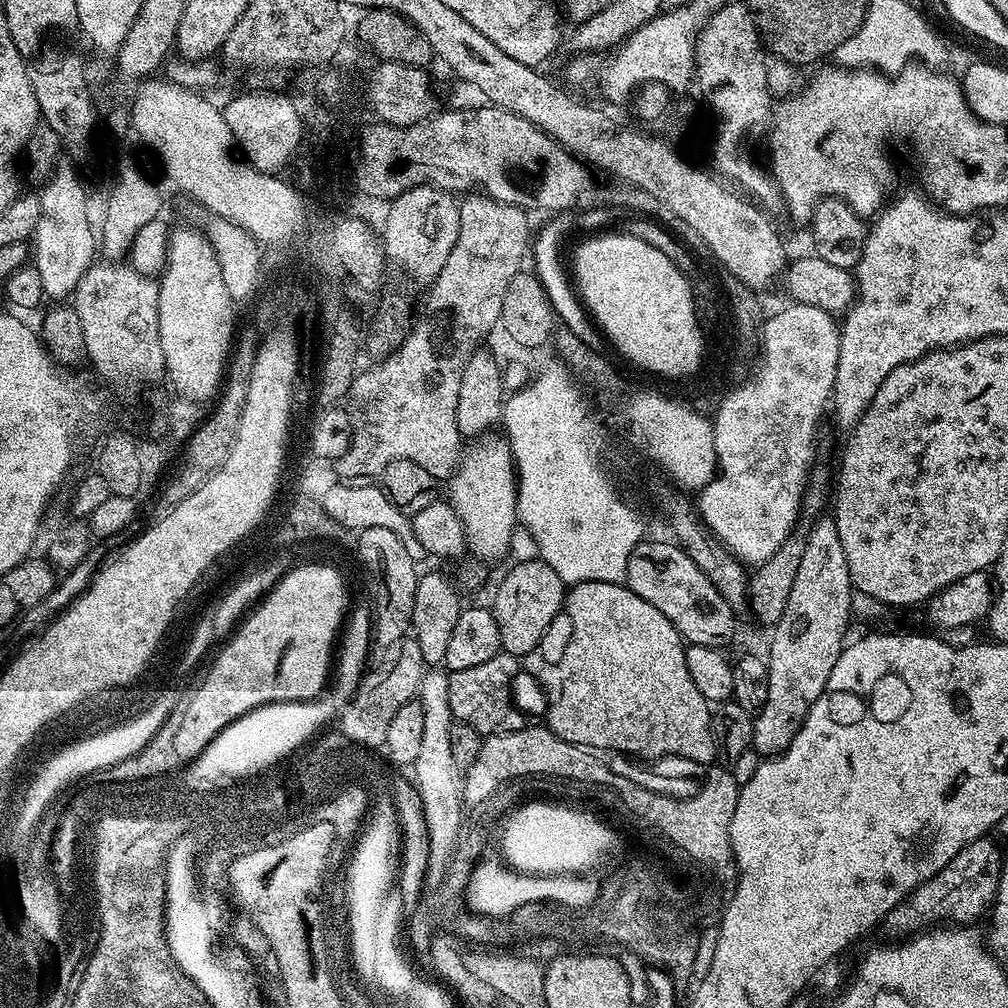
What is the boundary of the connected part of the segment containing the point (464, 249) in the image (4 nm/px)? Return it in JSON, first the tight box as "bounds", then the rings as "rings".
{"bounds":[334,194,530,484],"rings":[[[468,194],[459,201],[460,205],[460,225],[458,226],[458,242],[454,242],[454,250],[450,250],[450,258],[446,258],[446,266],[442,266],[442,270],[436,275],[435,280],[427,285],[428,301],[424,304],[424,317],[417,322],[412,328],[412,333],[405,335],[399,341],[398,347],[391,354],[385,355],[381,364],[376,364],[373,368],[357,371],[353,378],[353,384],[350,386],[349,394],[346,399],[346,415],[352,420],[352,441],[348,449],[334,461],[334,472],[341,481],[350,484],[359,484],[361,482],[375,481],[381,474],[382,470],[386,470],[386,466],[390,466],[390,462],[398,462],[405,460],[406,462],[418,462],[418,466],[422,466],[426,470],[430,470],[430,474],[438,482],[447,481],[460,467],[460,458],[462,455],[462,437],[458,430],[458,390],[462,386],[462,370],[464,363],[468,361],[468,357],[472,355],[474,349],[481,343],[483,336],[488,336],[500,322],[502,314],[502,302],[506,295],[506,286],[510,286],[510,278],[514,278],[514,274],[518,274],[525,267],[524,251],[526,253],[530,248],[530,232],[528,236],[528,217],[529,213],[523,208],[514,205],[500,203],[493,200],[485,194]]]}

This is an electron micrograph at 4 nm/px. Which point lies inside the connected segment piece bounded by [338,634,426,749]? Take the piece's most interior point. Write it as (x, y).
(365, 720)

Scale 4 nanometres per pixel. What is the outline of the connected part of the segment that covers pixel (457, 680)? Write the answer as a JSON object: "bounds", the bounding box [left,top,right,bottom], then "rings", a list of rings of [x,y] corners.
{"bounds":[448,650,526,738],"rings":[[[503,650],[490,658],[490,662],[482,662],[471,670],[448,672],[453,721],[468,724],[484,738],[493,733],[522,731],[526,727],[526,720],[519,706],[512,701],[512,679],[519,672],[522,672],[521,661]]]}

